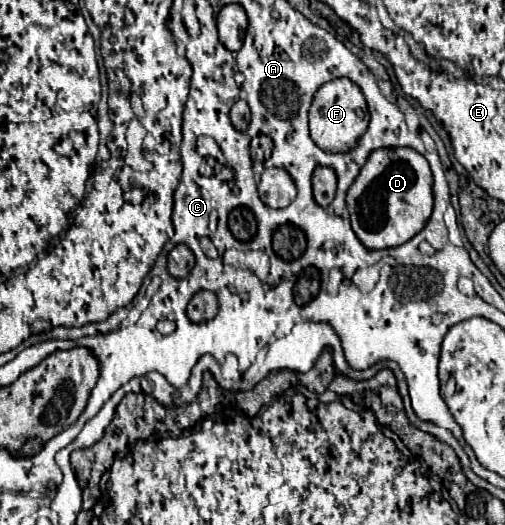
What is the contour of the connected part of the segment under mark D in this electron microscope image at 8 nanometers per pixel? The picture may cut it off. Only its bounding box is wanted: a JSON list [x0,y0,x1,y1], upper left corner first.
[348,147,432,249]

